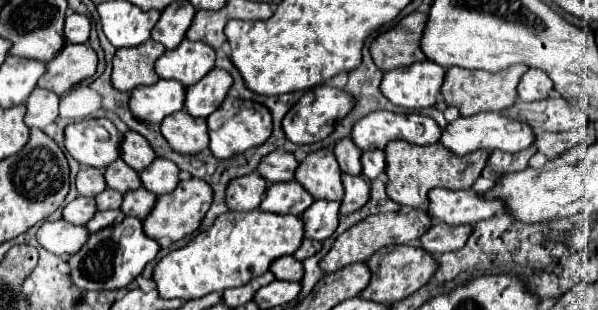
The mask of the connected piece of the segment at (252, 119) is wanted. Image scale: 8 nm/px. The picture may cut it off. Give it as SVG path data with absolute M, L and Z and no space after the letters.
M226 97L224 103L208 115L208 133L210 133L210 151L216 155L216 159L228 159L232 155L240 155L250 147L262 145L270 133L272 133L272 117L266 107L254 101L238 99L238 97Z

